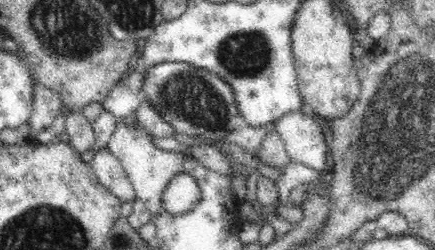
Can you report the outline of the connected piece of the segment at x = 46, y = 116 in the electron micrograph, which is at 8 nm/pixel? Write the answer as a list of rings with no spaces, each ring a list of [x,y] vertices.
[[[38,84],[37,88],[34,89],[33,106],[27,122],[29,128],[35,132],[50,128],[51,123],[57,118],[57,114],[61,112],[63,106],[61,94],[57,89]]]

